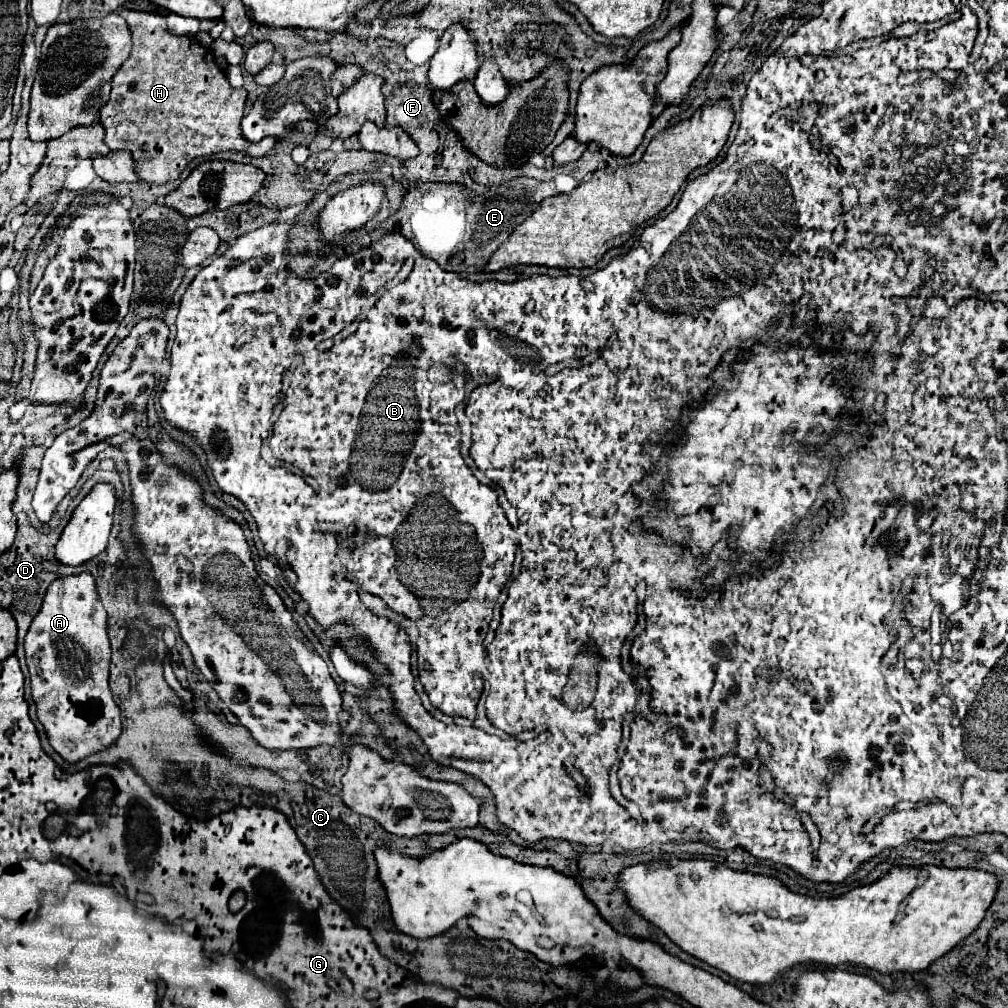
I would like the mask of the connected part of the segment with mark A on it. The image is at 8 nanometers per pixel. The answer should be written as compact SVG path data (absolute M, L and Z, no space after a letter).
M84 571L80 575L70 575L62 579L54 579L50 583L46 597L38 615L32 619L26 641L26 665L30 671L32 699L38 709L38 719L46 729L50 745L62 755L66 761L74 763L90 753L98 753L100 749L112 745L120 731L120 711L112 701L112 693L108 687L108 669L110 669L110 637L108 637L108 621L106 609L96 591L96 579Z

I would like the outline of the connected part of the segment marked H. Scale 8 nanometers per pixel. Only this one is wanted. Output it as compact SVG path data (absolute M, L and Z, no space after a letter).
M122 11L122 17L126 19L132 33L132 53L110 81L112 91L108 103L100 111L100 123L106 129L104 141L110 149L128 149L132 153L140 181L174 181L192 159L218 151L238 149L248 151L252 157L262 157L274 149L277 140L271 136L259 143L251 143L242 137L240 121L244 117L246 91L234 89L228 83L224 71L218 71L218 63L214 63L214 53L210 49L202 47L196 37L172 35L166 27L166 19L160 15Z

